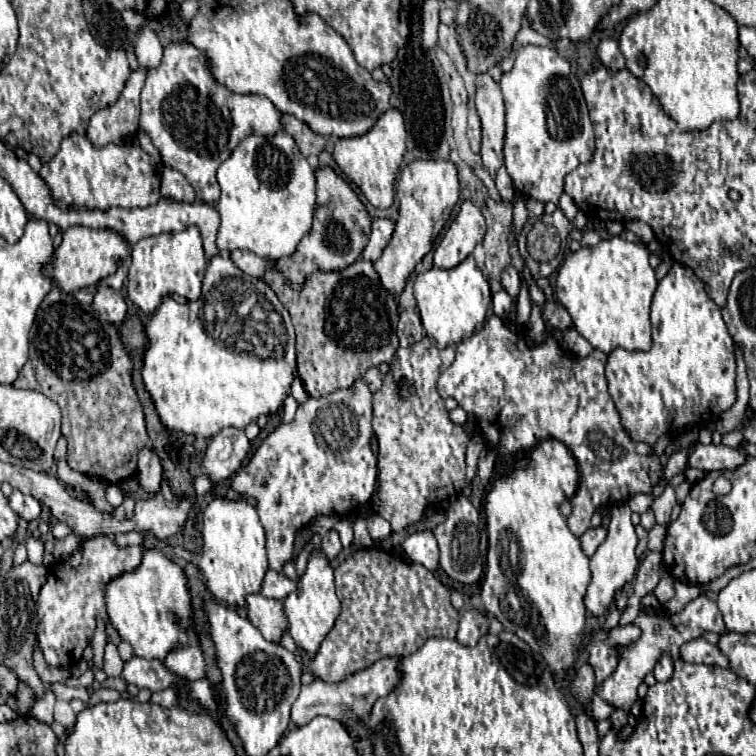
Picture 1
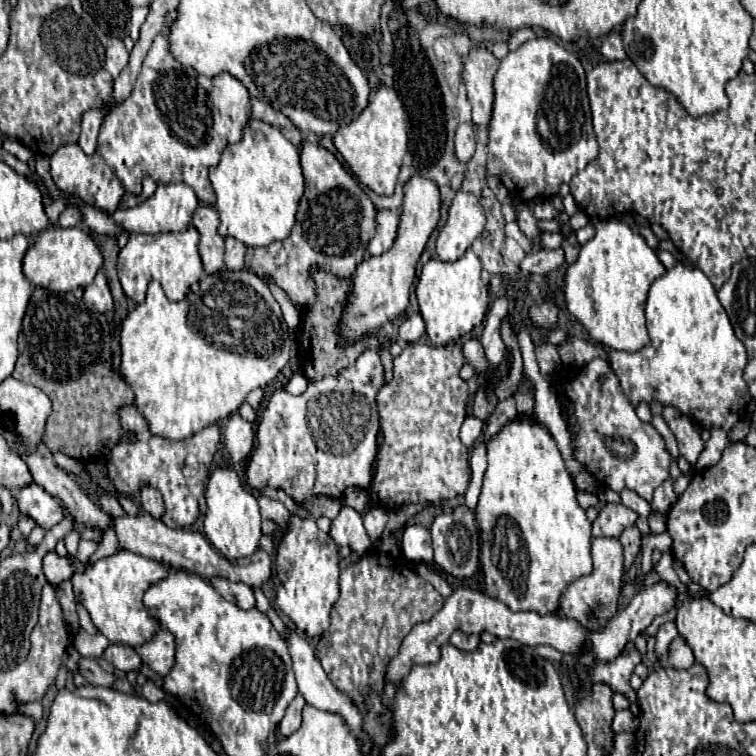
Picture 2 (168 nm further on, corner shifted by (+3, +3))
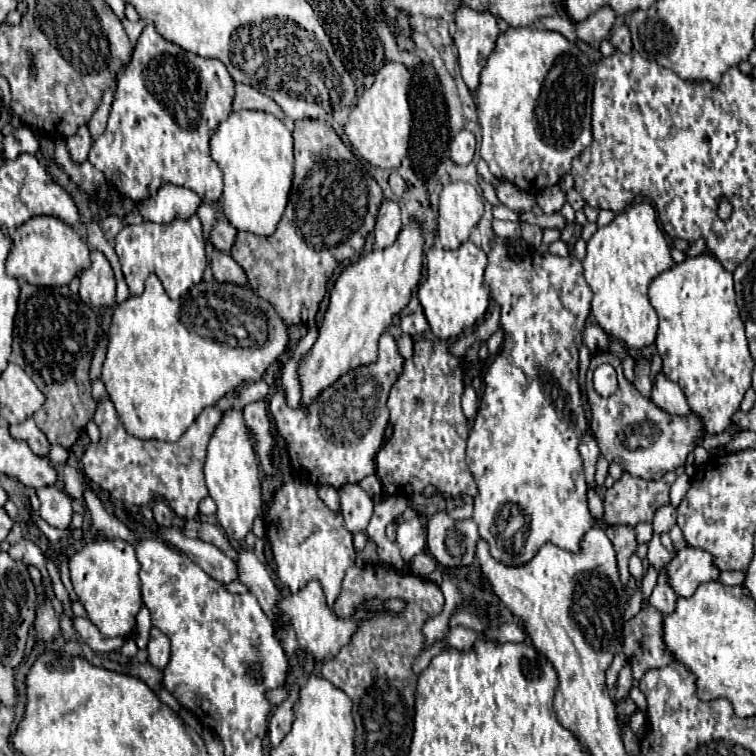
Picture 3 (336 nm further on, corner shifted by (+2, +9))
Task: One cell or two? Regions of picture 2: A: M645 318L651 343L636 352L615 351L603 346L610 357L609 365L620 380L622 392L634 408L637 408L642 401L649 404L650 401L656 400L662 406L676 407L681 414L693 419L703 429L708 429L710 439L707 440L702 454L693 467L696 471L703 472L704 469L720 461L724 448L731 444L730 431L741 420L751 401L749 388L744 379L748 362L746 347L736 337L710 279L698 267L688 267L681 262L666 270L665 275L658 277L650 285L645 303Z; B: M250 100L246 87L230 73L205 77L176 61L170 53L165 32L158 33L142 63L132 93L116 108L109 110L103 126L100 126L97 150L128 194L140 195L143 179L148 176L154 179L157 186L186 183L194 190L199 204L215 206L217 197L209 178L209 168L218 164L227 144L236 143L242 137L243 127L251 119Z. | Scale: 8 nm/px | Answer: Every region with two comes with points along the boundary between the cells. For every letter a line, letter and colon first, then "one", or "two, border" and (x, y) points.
A: one
B: one

